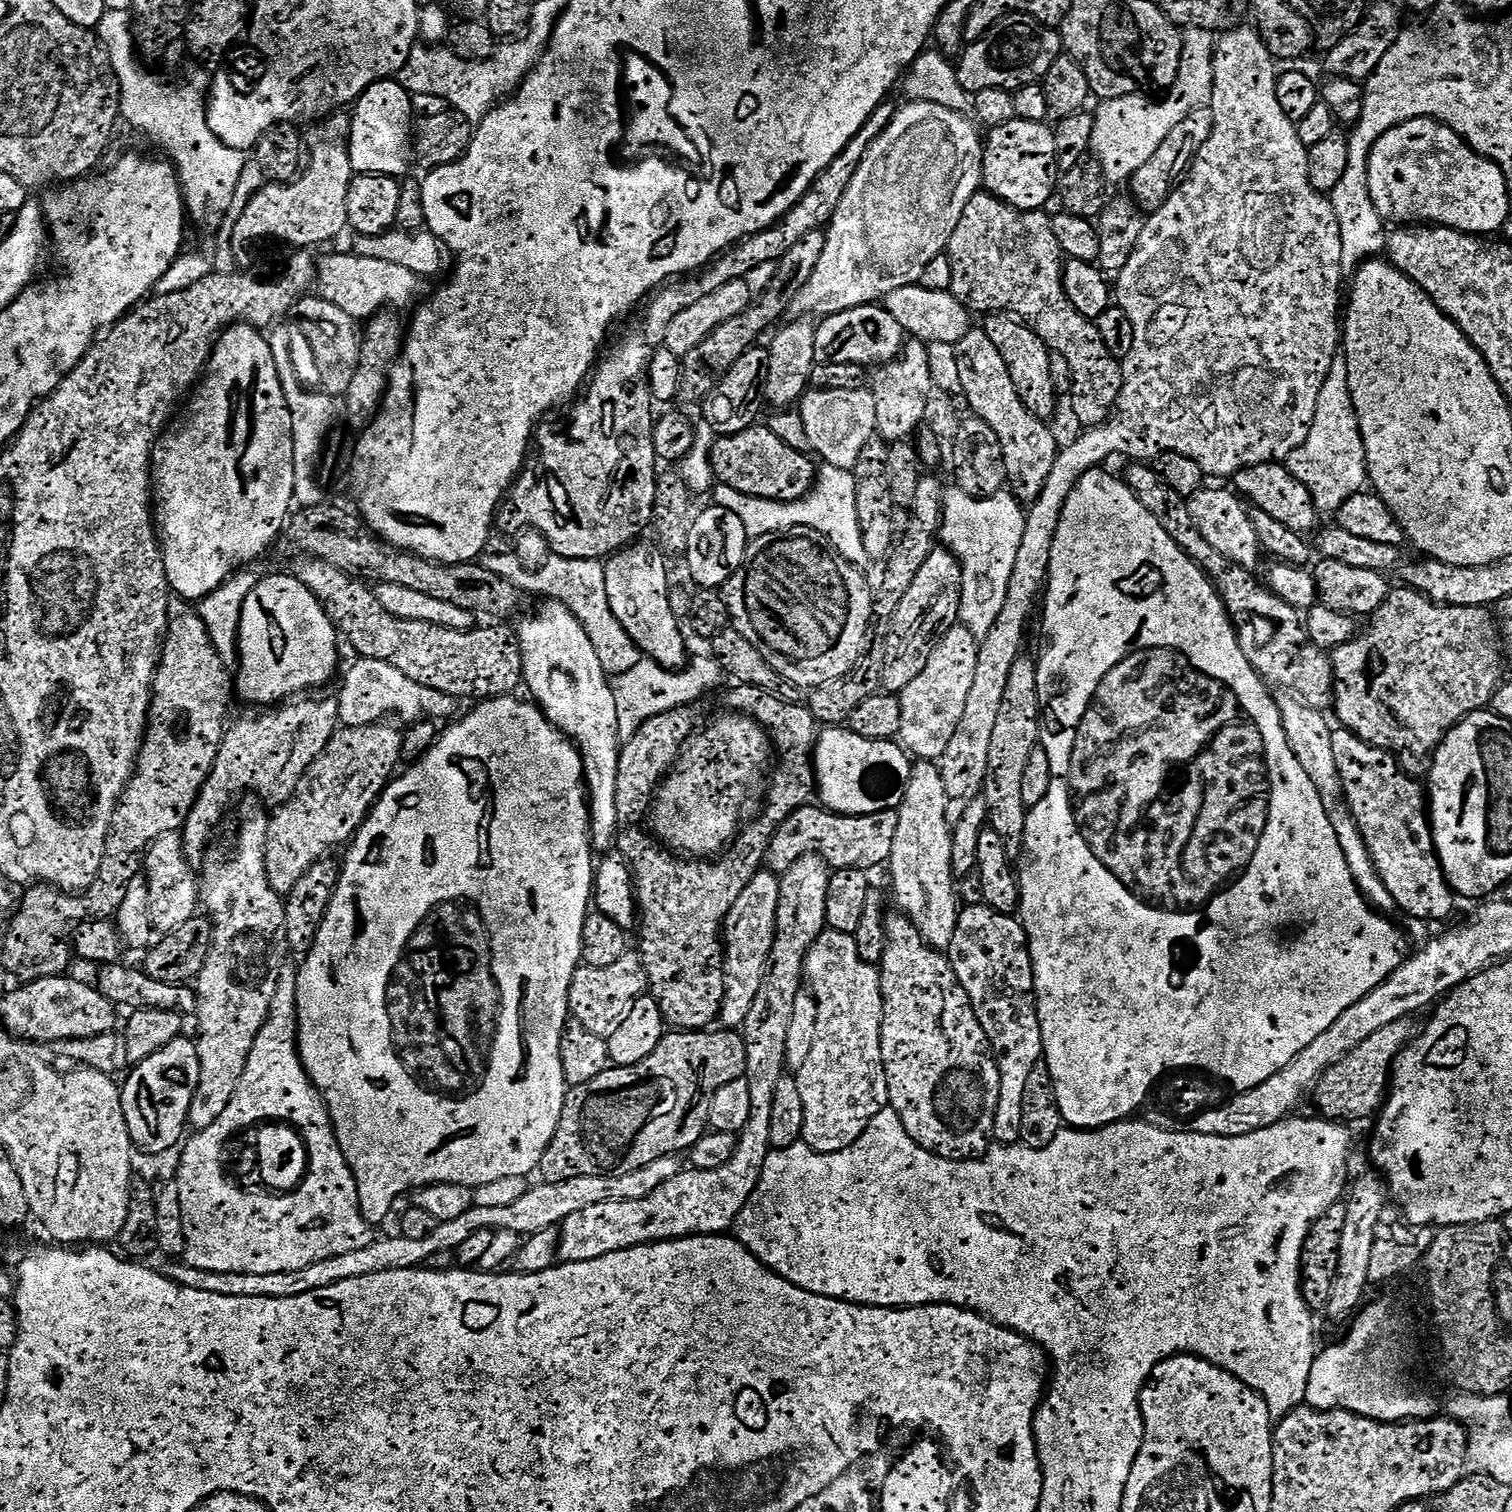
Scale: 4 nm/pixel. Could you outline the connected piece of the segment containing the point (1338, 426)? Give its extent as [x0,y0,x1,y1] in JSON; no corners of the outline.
[1286,360,1368,514]

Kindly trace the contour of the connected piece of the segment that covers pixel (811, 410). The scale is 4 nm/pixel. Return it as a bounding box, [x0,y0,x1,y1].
[798,389,875,471]

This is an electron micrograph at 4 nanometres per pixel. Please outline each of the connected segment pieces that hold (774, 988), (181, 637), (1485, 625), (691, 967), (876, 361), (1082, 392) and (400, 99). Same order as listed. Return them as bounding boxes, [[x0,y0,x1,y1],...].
[[580,856,829,1248],[2,595,228,944],[1330,586,1506,774],[614,710,767,996],[814,303,906,366],[946,190,1124,429],[348,78,414,166]]

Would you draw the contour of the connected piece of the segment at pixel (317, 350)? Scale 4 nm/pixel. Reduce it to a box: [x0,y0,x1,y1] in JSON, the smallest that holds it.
[291,294,362,397]

